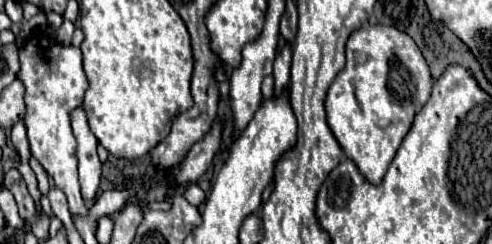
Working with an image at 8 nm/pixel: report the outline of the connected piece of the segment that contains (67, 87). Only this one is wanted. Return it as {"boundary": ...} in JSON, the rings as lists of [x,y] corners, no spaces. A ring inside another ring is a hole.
{"boundary":[[[31,36],[19,52],[21,70],[17,78],[25,84],[25,124],[31,144],[31,154],[39,160],[53,182],[65,192],[69,200],[69,210],[73,216],[85,216],[87,206],[79,192],[77,180],[77,158],[75,158],[75,136],[71,130],[71,112],[83,104],[87,78],[81,64],[81,50],[75,46],[61,46],[47,36]]]}

